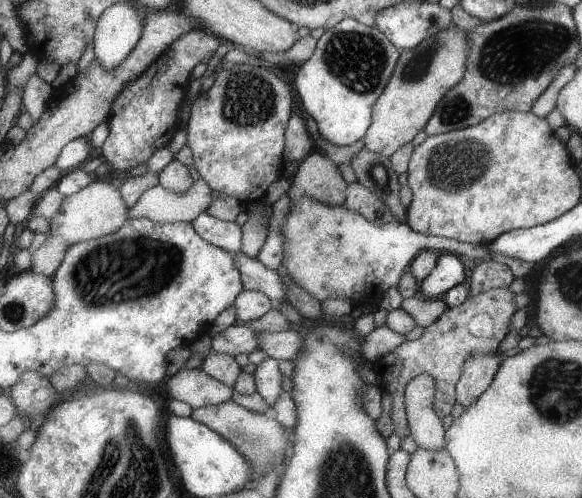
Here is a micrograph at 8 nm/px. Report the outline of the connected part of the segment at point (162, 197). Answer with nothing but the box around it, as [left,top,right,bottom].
[127,177,212,223]

